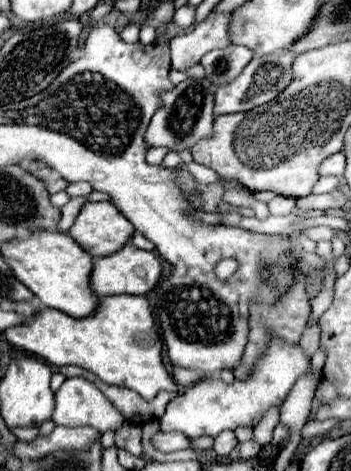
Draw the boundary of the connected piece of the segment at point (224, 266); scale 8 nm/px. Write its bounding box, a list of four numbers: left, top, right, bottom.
[215,259,237,279]

